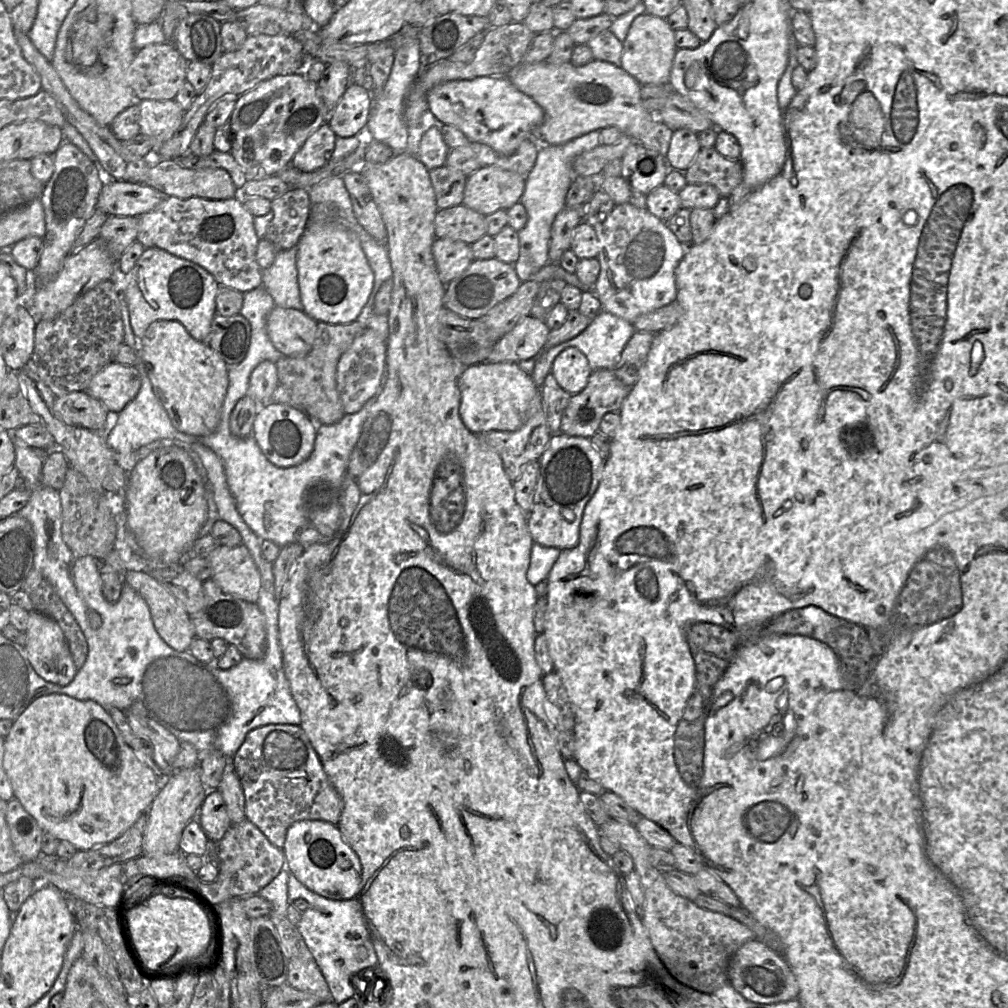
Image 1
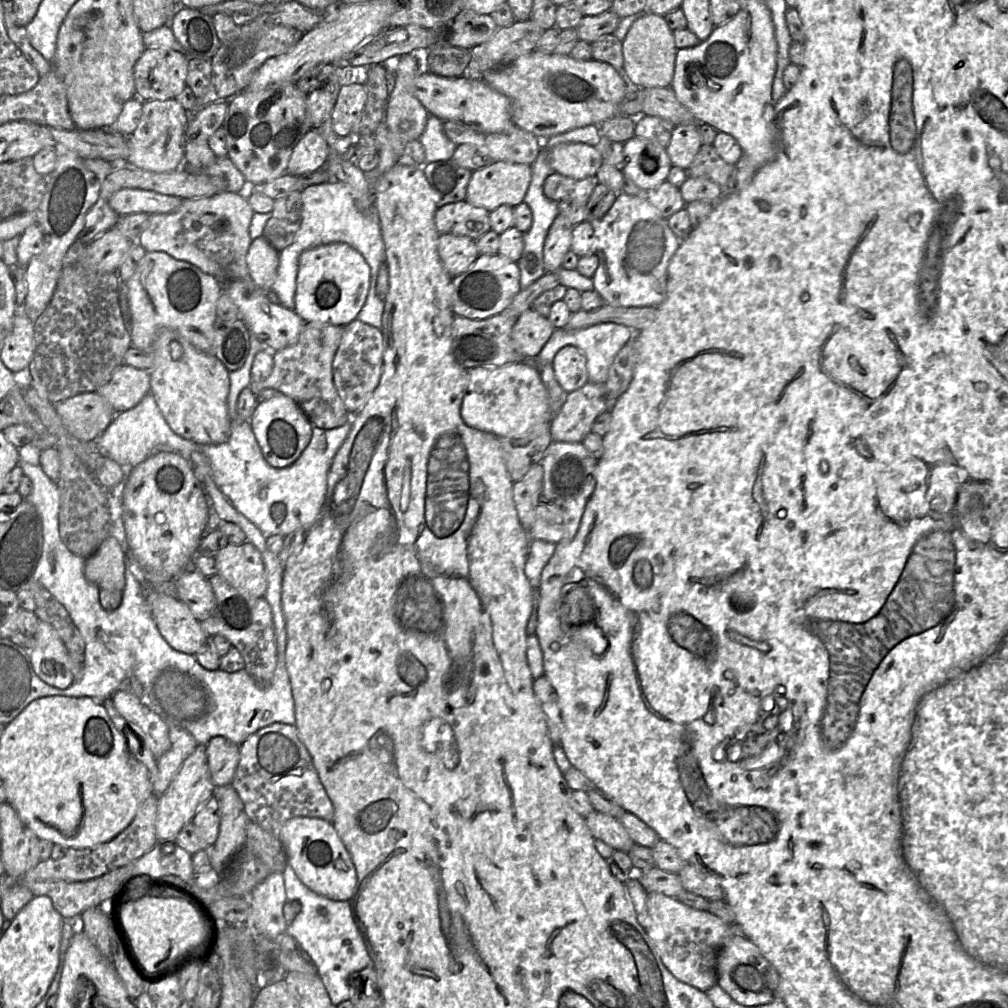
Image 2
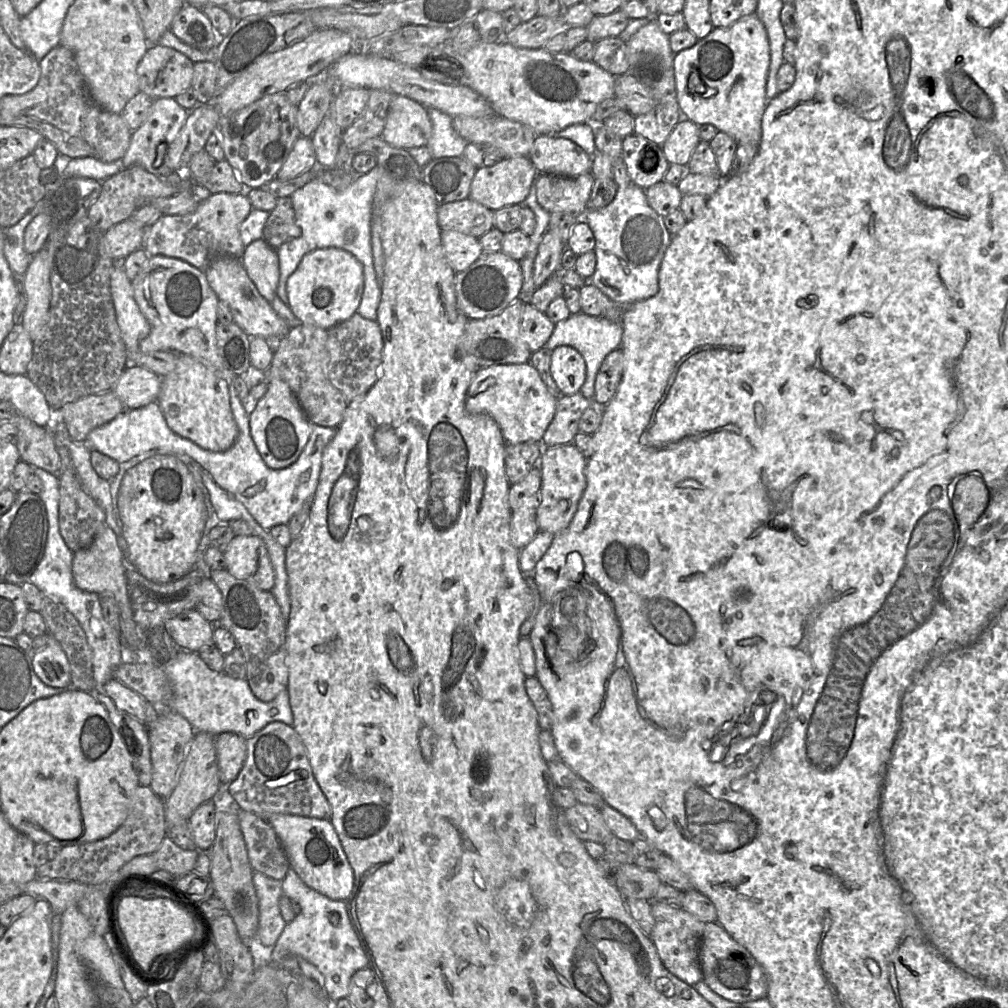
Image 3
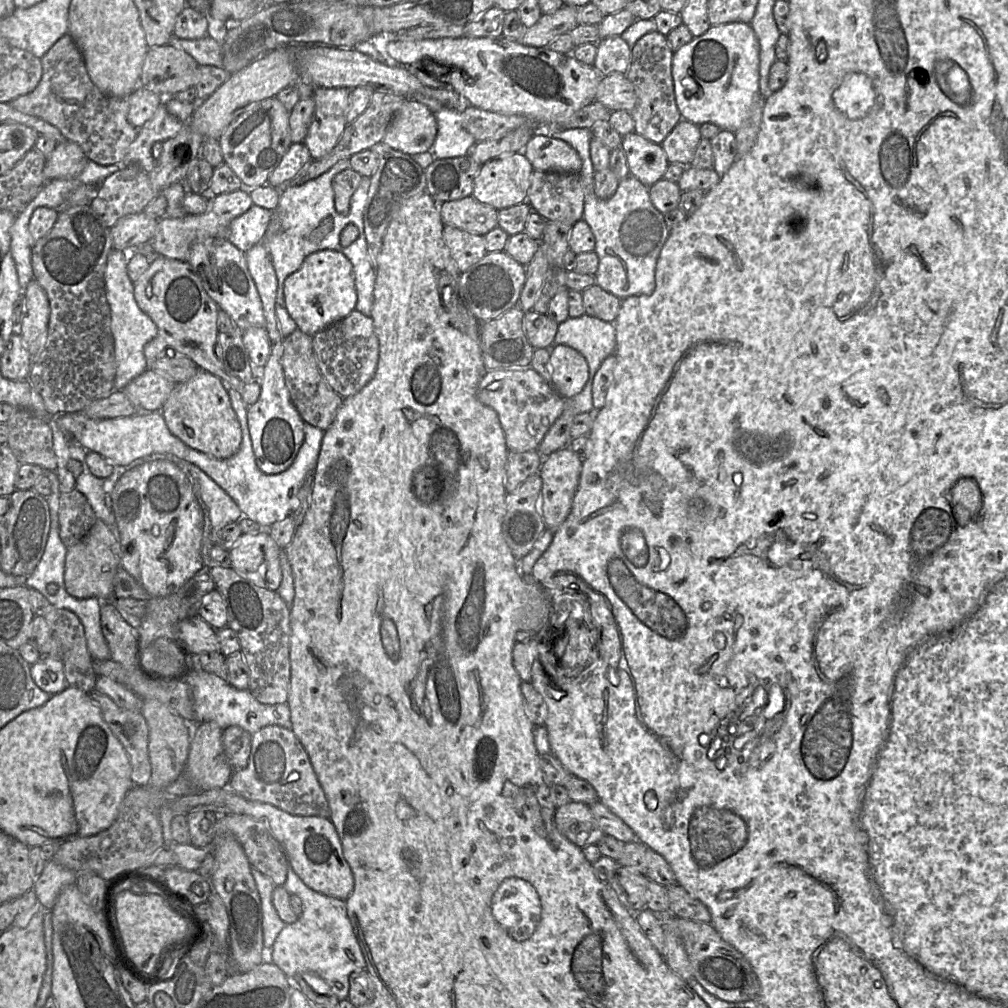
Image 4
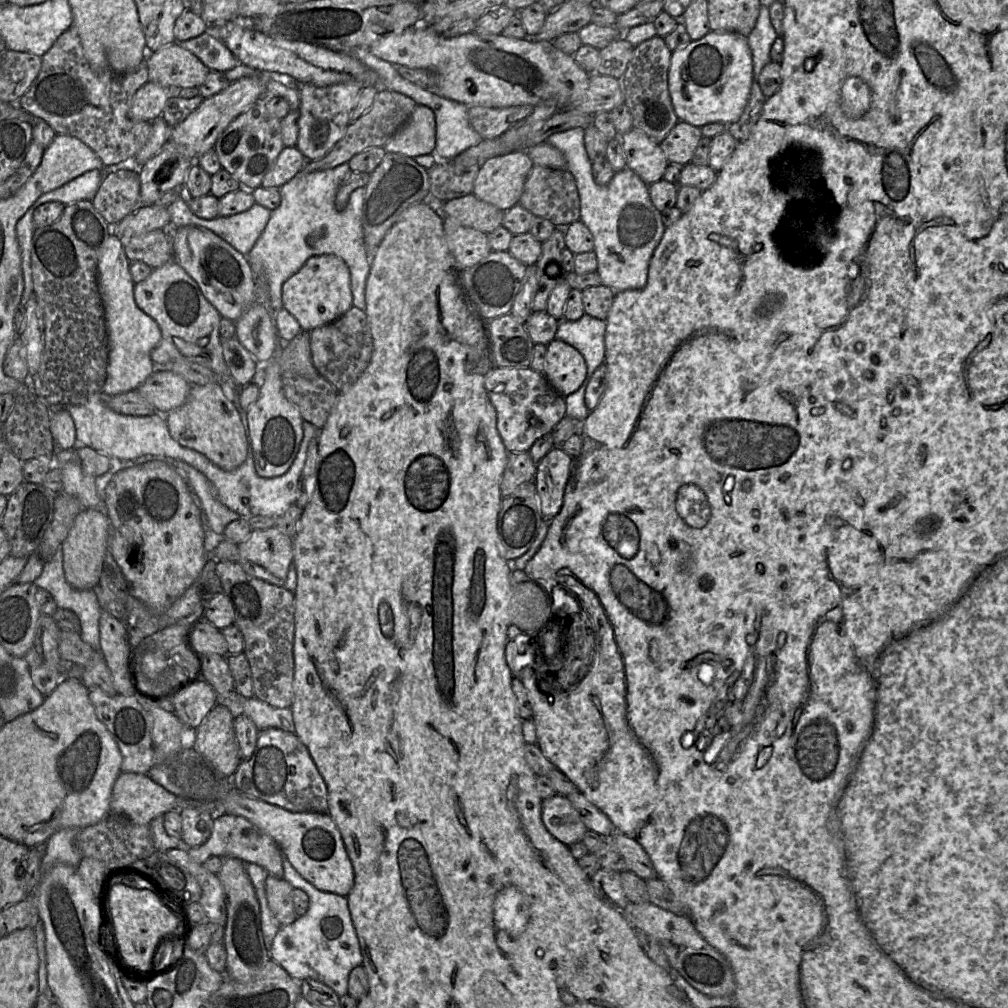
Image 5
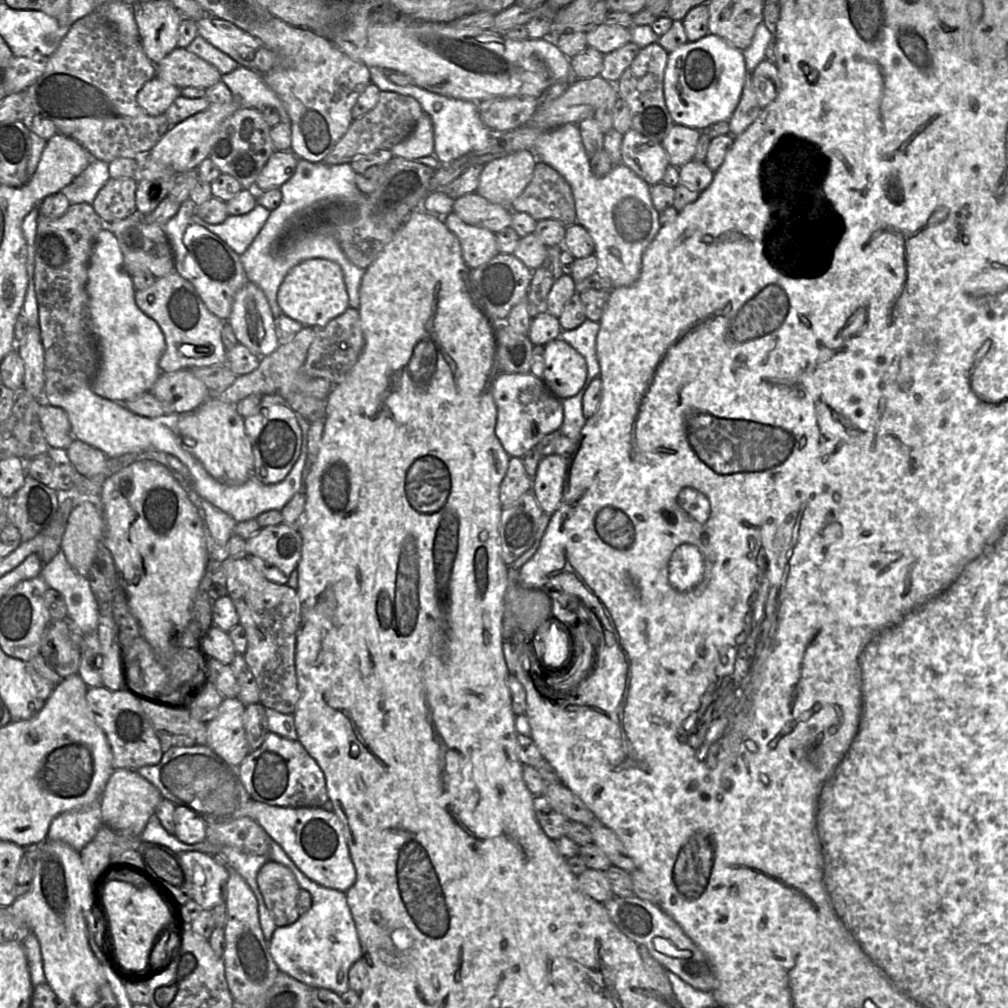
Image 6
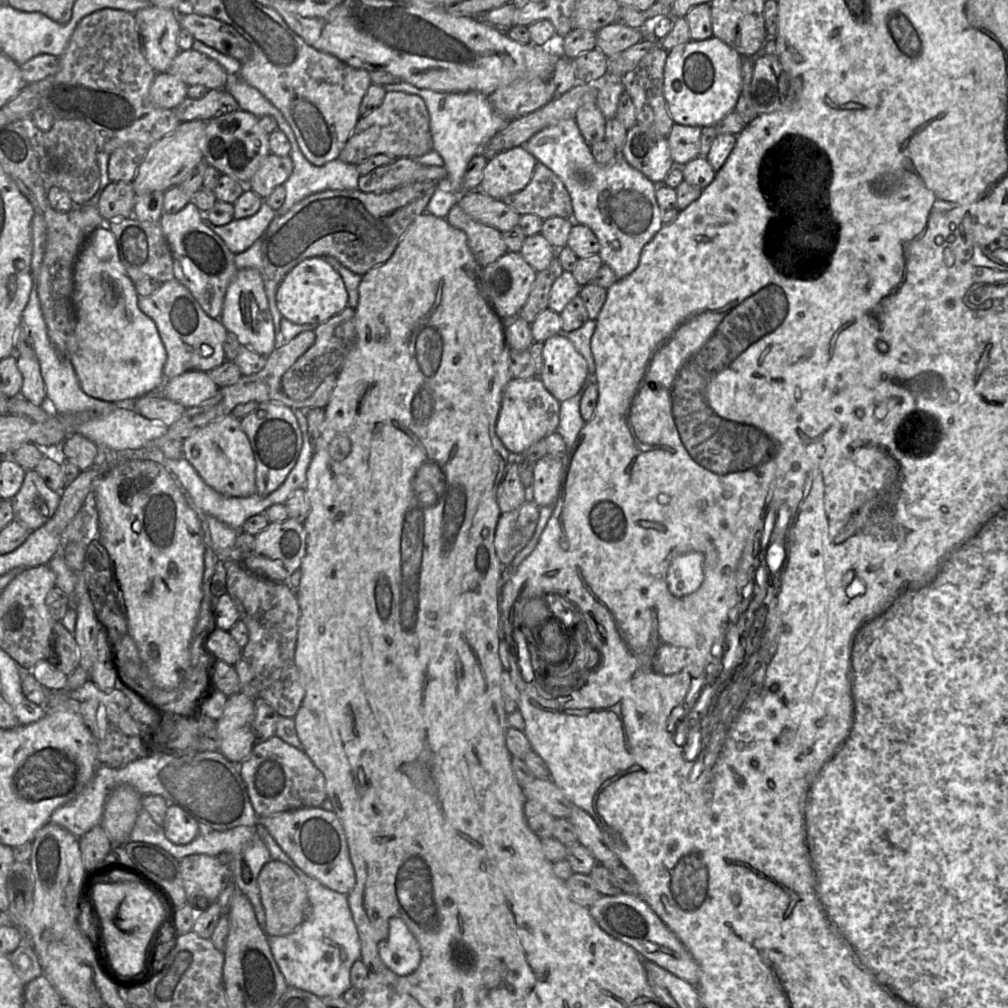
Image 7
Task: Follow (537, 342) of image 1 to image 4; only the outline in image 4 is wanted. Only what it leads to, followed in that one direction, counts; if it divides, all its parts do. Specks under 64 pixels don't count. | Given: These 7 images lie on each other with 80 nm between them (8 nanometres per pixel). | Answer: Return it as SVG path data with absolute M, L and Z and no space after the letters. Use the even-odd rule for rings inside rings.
M534 310L524 313L524 330L529 343L534 349L550 349L554 345L559 324L547 314L541 314Z

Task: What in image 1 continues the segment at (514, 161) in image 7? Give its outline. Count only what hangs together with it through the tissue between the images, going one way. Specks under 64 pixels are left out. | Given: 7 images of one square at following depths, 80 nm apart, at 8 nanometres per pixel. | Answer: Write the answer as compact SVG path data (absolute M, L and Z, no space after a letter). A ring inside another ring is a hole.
M482 166L467 176L463 204L484 216L520 201L526 176L498 166Z

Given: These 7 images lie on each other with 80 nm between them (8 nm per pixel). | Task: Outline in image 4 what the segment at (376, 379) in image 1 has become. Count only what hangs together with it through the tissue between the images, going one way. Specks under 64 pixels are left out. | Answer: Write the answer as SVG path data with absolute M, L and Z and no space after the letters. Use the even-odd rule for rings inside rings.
M354 309L348 316L312 337L318 368L340 396L347 398L356 394L373 378L379 359L379 340L371 316Z

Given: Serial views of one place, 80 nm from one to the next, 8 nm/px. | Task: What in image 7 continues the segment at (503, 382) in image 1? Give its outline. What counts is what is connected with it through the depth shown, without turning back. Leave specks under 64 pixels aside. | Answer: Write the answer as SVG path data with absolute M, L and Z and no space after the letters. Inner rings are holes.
M539 377L512 378L506 385L496 421L496 434L514 457L520 456L533 443L554 433L559 424L560 402L545 388Z

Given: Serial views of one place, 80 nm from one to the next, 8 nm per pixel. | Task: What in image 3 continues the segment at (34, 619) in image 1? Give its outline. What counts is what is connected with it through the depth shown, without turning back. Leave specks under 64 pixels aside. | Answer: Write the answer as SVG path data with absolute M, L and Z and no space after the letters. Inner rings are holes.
M49 634L45 647L34 653L32 666L47 686L66 689L71 686L70 666L59 642Z

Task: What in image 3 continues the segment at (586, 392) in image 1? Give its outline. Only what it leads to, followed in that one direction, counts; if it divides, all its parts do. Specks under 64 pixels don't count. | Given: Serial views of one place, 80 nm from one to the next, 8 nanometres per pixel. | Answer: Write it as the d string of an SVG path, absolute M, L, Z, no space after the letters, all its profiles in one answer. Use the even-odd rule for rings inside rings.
M580 391L557 398L555 415L547 427L541 444L543 448L573 443L579 432L578 424L583 412L594 400L585 398Z

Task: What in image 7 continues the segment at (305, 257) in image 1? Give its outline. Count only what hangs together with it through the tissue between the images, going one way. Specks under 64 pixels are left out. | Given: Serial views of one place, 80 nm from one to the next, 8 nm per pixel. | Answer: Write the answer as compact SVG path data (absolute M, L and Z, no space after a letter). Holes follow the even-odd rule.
M311 257L293 267L276 292L276 305L281 315L294 324L319 325L348 306L348 293L340 274L323 258Z

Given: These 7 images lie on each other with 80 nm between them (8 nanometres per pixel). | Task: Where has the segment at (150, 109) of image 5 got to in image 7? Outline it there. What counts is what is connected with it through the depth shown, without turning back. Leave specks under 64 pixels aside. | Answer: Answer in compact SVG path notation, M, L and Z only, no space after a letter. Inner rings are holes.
M169 72L157 73L151 84L151 102L163 109L176 108L187 96L188 85Z

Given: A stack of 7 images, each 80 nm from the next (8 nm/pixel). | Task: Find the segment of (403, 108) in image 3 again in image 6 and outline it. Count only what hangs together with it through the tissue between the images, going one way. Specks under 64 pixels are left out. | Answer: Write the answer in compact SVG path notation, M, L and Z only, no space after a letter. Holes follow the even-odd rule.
M430 116L420 117L414 131L402 142L390 149L394 156L409 160L429 156L434 153L434 130Z

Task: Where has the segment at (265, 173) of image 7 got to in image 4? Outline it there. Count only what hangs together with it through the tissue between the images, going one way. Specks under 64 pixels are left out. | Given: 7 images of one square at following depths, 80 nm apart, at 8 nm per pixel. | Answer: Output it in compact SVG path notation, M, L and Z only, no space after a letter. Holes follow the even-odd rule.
M292 143L279 165L269 175L267 184L277 187L296 176L312 161L307 146L303 143Z

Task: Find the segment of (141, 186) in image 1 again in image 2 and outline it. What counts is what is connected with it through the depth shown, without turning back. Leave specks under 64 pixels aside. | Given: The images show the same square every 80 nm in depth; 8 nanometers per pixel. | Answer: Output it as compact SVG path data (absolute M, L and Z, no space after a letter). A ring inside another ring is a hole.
M124 188L115 192L110 200L110 207L119 215L132 213L170 213L182 204L183 199L177 196L164 195L143 189Z

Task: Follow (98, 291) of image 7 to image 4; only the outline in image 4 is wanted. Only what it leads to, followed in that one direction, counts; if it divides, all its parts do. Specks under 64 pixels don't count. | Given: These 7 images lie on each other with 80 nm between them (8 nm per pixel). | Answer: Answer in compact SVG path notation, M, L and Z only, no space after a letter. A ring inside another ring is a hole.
M113 248L108 254L104 273L105 290L111 311L111 331L114 337L116 376L114 391L122 391L134 378L148 369L144 355L145 345L154 339L158 329L153 320L138 306L134 297L134 282L127 272L127 260L131 252Z

